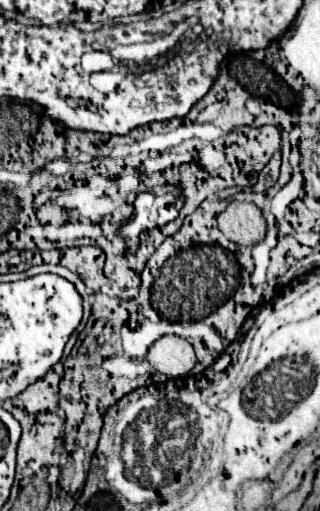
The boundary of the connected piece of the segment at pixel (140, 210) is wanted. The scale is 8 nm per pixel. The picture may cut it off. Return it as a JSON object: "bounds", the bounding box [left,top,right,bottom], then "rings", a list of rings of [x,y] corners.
{"bounds":[119,185,181,255],"rings":[[[165,185],[161,189],[161,195],[153,193],[141,193],[135,201],[135,217],[121,225],[119,233],[127,241],[127,255],[133,253],[139,245],[139,235],[155,225],[165,225],[171,219],[177,217],[177,211],[181,209],[177,189]]]}

